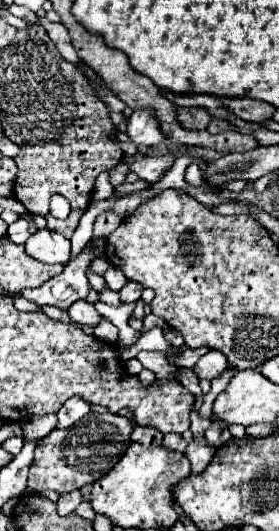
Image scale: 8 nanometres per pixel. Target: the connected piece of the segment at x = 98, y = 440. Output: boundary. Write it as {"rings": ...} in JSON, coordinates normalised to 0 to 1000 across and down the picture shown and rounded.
{"rings":[[[323,776],[301,791],[272,795],[244,810],[186,810],[165,825],[129,836],[129,859],[108,878],[100,919],[129,927],[201,923],[208,930],[287,923],[301,911],[344,908],[358,896],[401,885],[401,878],[444,859],[466,836],[473,798],[416,780],[337,780]]]}

